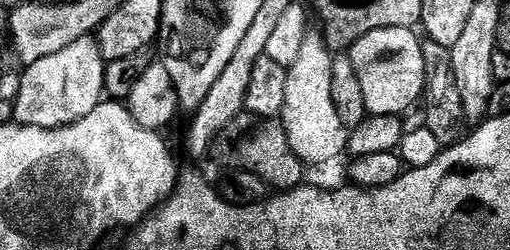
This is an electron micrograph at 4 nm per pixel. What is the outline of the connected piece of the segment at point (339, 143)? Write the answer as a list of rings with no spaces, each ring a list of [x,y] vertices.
[[[311,31],[305,37],[303,51],[299,51],[299,59],[295,59],[293,65],[288,66],[287,96],[283,98],[283,111],[279,118],[285,129],[287,143],[291,145],[291,151],[307,167],[313,165],[325,165],[328,161],[336,159],[340,153],[344,154],[349,147],[349,130],[346,129],[343,119],[339,119],[339,113],[335,111],[334,100],[331,99],[331,67],[334,54],[325,44],[322,34]]]

